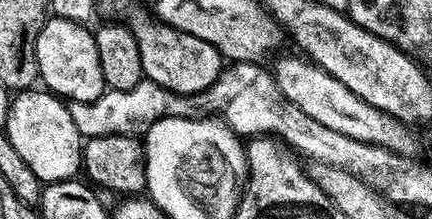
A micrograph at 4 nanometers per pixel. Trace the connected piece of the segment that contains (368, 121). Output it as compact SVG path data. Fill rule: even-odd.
M285 55L275 63L271 74L279 87L280 92L293 105L297 105L307 116L312 117L319 124L335 133L342 133L351 137L352 140L363 141L367 144L379 144L380 147L389 151L408 152L413 143L410 131L406 124L397 119L394 115L383 113L375 109L373 105L367 104L357 94L347 89L341 81L336 81L329 73L320 68L314 62L296 55Z

